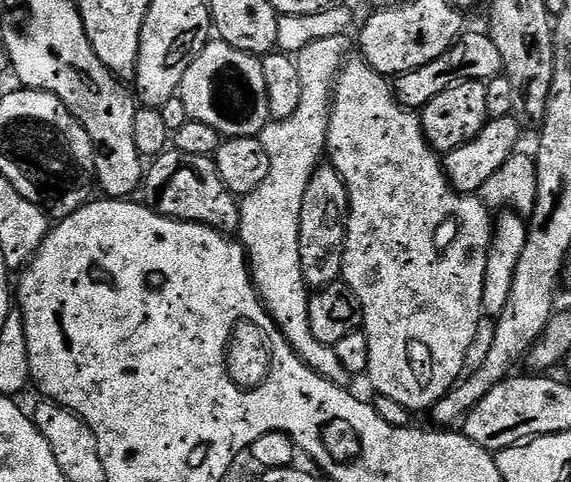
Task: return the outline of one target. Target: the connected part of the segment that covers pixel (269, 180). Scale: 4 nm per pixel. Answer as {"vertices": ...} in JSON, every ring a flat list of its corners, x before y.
{"vertices":[[344,34,321,38,295,54,299,81,302,82,302,98,299,99,298,110,294,110,290,118,272,120,264,127,262,139,266,154,270,154,270,174,266,174,258,190,239,201,238,229,239,243,243,244,248,254,252,284,270,318,289,346,296,351,298,358,306,362,306,366,310,366,322,378,341,386,347,385,350,380,346,366,338,362,335,347,318,342,318,338,314,338,314,330,310,330,310,289,302,274,300,219,306,186,310,186,310,178,316,173,326,152,332,89,336,87,336,75,350,56,348,38]]}

